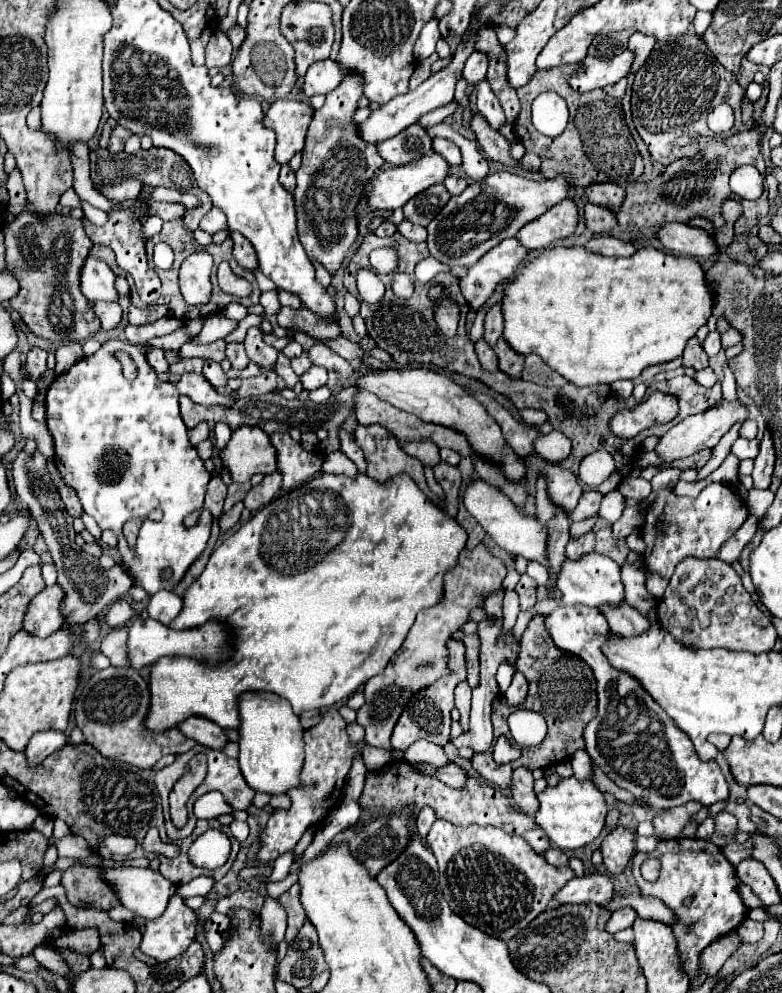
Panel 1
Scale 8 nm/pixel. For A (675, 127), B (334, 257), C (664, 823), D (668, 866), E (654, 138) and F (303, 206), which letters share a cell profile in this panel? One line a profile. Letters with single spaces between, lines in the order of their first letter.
A E
B F
C
D

